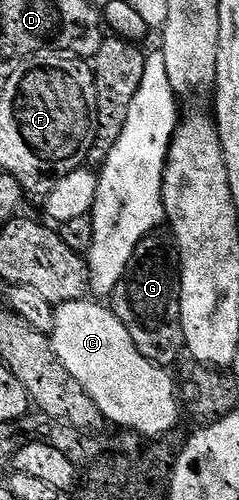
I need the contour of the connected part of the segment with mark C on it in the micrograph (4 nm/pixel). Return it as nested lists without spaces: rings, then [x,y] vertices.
[[[89,297],[56,304],[53,308],[51,340],[55,357],[86,390],[87,396],[91,397],[91,401],[101,411],[102,420],[109,422],[110,419],[115,426],[121,427],[120,429],[150,437],[165,437],[161,435],[167,434],[176,425],[177,391],[173,388],[172,377],[168,375],[170,372],[158,364],[153,364],[140,353],[131,339],[131,333],[109,305]]]

